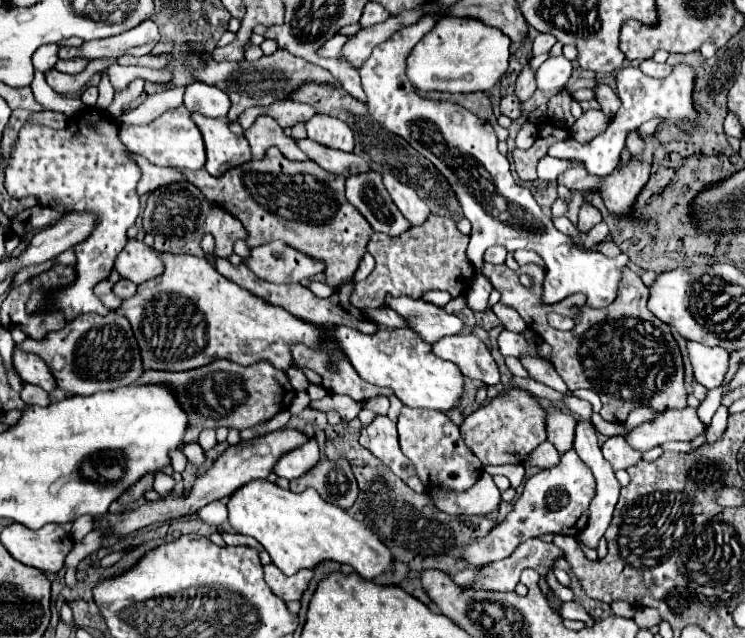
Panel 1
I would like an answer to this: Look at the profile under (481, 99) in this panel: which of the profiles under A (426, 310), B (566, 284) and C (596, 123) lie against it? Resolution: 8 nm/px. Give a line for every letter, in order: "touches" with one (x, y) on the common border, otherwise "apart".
A: apart
B: touches (481, 118)
C: apart

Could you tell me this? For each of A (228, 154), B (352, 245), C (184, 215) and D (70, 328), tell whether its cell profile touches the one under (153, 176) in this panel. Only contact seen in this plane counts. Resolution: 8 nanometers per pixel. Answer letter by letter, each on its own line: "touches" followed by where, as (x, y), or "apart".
A: apart
B: touches (180, 173)
C: touches (167, 184)
D: apart

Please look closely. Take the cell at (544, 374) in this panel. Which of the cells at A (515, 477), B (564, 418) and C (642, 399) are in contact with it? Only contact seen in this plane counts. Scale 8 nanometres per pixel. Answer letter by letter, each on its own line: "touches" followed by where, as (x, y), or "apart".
A: apart
B: apart
C: touches (559, 375)

